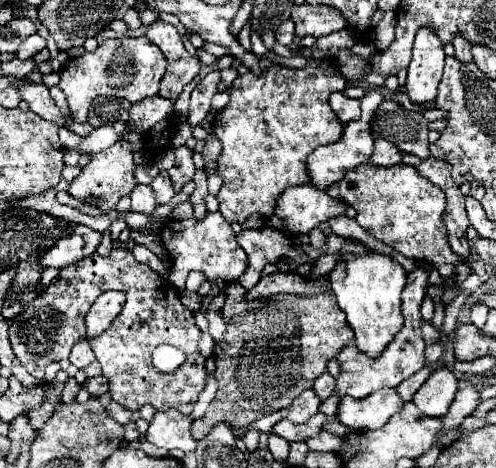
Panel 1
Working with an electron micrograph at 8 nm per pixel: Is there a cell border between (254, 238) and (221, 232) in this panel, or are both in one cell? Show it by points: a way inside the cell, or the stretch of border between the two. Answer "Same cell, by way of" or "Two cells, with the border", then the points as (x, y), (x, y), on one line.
Two cells, with the border (235, 283), (235, 281), (245, 272), (246, 266), (248, 265), (248, 259), (245, 250), (238, 244), (236, 234)

